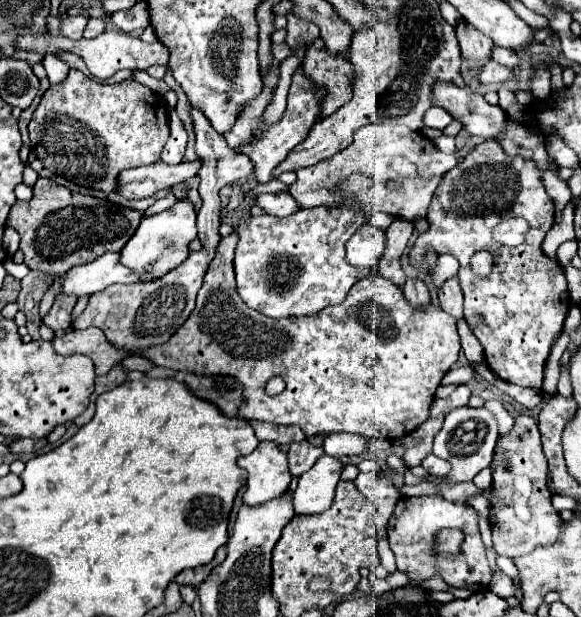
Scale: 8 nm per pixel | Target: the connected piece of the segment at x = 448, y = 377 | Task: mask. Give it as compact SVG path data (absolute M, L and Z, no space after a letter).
M459 367L447 372L441 380L441 385L465 384L475 376L475 371L472 367Z

